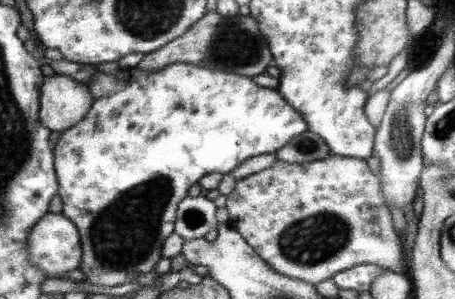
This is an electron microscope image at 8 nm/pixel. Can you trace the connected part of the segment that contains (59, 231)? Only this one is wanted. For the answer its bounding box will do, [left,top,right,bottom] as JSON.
[29,213,83,278]

